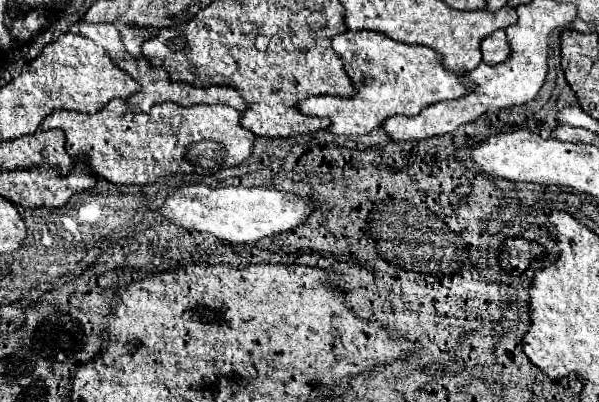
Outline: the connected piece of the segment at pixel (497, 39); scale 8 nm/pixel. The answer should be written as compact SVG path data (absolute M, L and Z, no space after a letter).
M501 29L485 37L481 43L481 51L483 51L483 61L487 65L497 65L497 63L507 61L511 51L509 51L509 41L507 41L505 31Z

